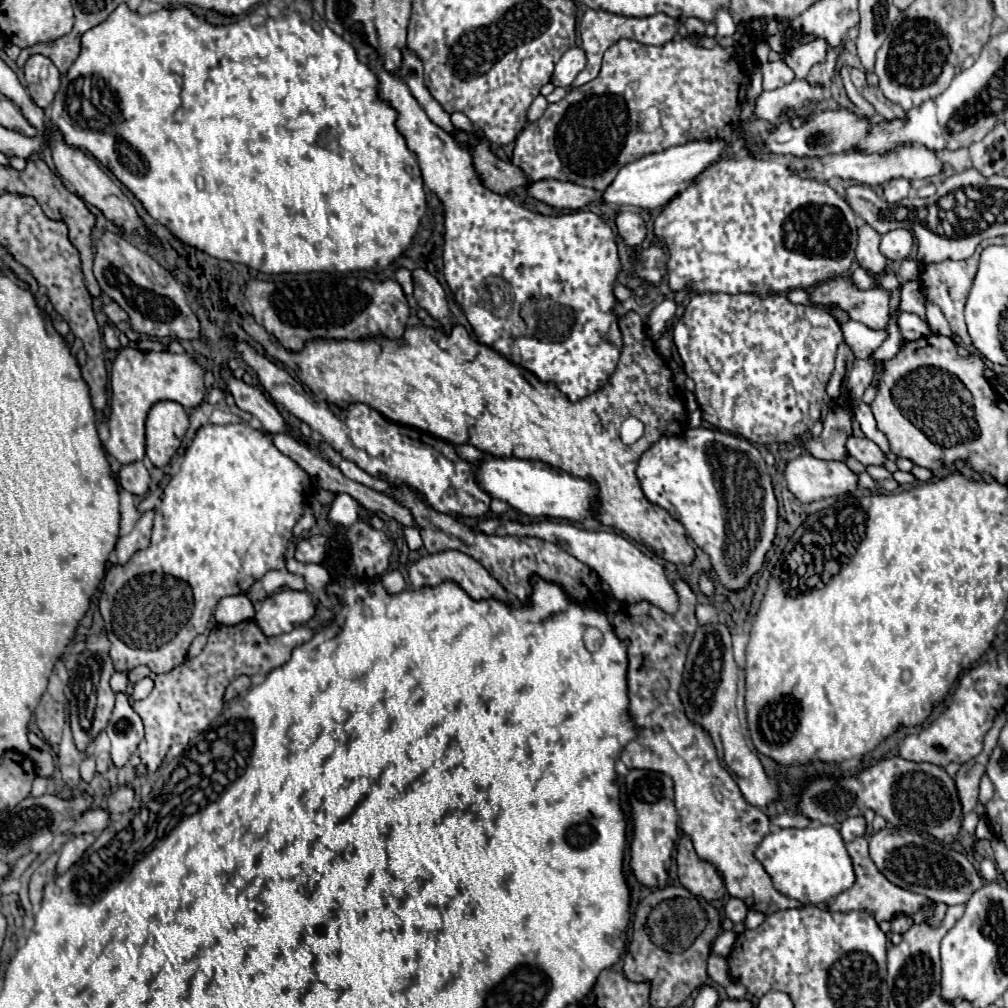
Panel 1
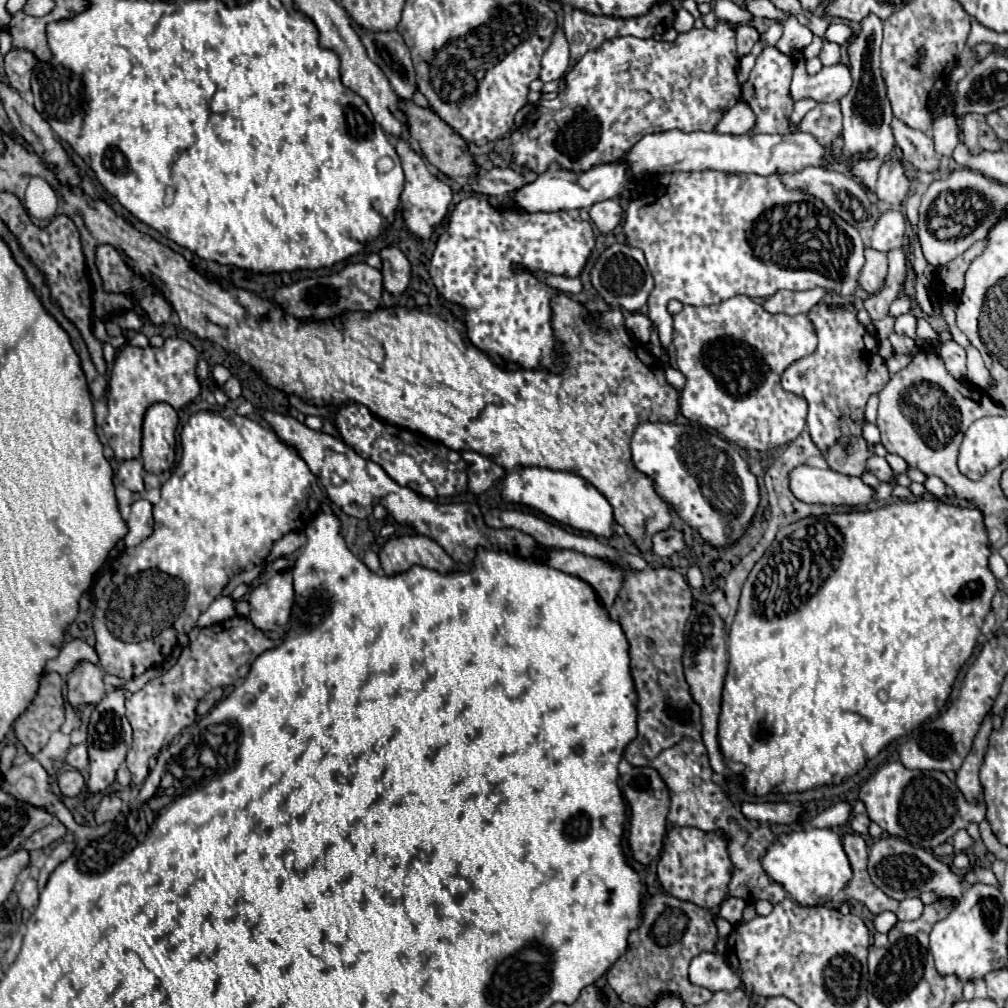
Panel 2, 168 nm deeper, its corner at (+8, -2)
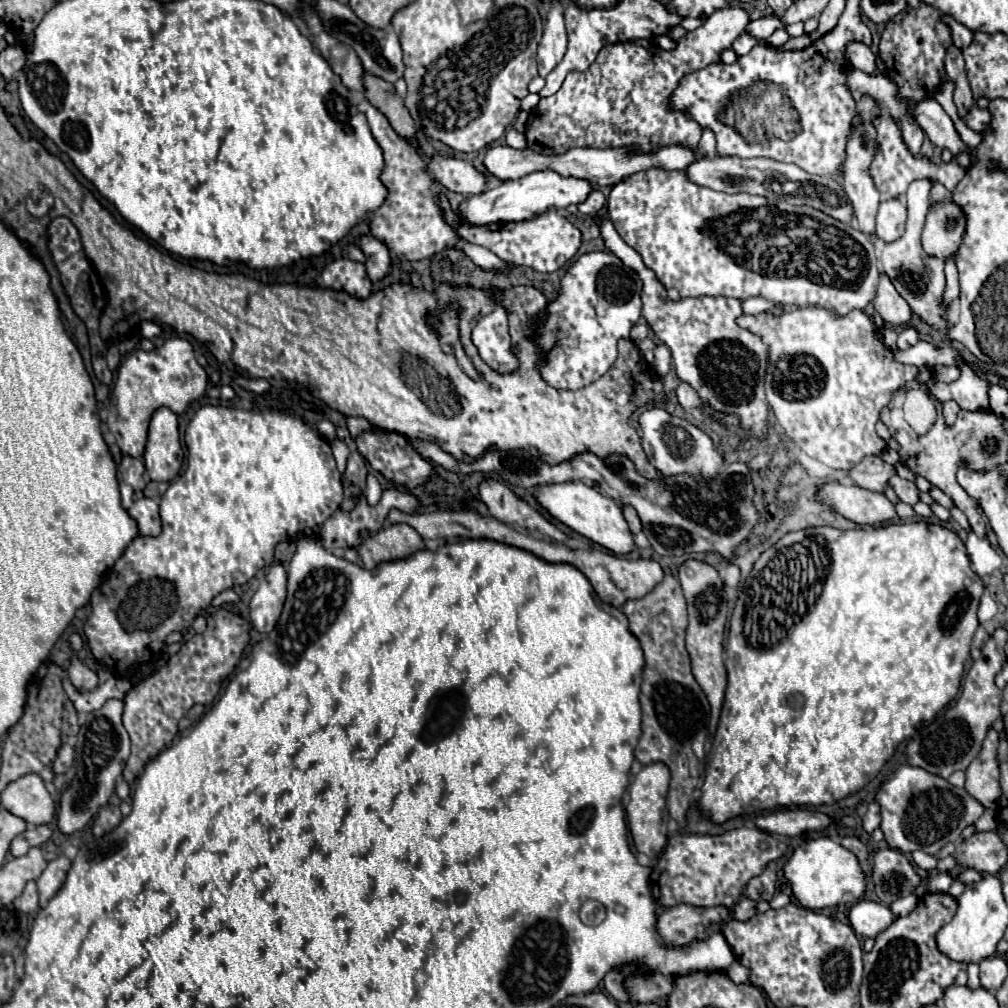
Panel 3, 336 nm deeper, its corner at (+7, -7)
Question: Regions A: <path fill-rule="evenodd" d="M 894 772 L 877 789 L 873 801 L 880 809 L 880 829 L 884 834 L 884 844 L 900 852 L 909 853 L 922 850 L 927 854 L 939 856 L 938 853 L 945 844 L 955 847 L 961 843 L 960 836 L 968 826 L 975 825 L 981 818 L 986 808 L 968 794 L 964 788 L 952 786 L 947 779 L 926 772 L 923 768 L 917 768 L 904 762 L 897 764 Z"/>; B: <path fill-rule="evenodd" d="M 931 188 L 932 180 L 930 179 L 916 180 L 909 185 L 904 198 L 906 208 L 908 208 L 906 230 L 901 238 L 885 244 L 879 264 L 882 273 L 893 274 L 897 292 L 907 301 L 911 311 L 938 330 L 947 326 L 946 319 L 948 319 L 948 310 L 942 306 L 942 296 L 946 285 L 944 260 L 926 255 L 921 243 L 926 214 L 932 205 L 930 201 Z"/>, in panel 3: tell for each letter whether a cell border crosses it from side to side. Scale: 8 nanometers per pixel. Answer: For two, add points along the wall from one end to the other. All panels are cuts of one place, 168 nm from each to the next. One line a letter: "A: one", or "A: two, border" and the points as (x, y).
A: one
B: one

